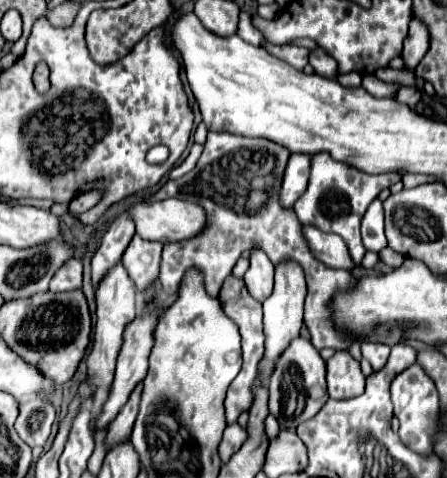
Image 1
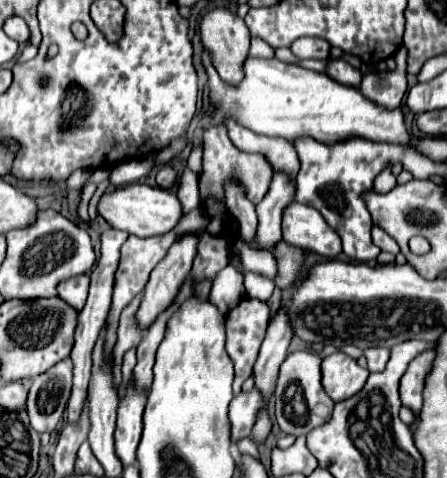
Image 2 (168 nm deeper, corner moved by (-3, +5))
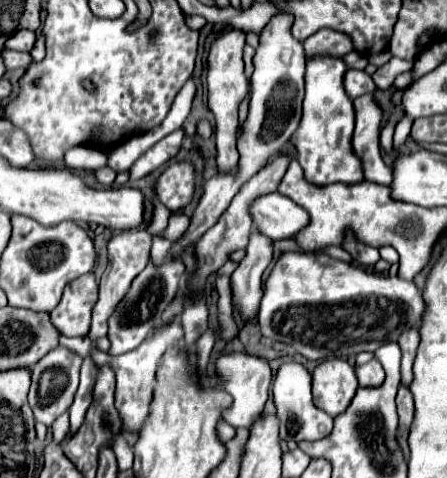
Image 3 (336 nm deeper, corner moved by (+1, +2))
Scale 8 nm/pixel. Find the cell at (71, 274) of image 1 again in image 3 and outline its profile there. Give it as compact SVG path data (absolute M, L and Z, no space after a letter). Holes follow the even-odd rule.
M86 273L66 285L62 301L50 319L54 327L66 337L84 337L90 329L90 313L98 301L98 283L94 273Z

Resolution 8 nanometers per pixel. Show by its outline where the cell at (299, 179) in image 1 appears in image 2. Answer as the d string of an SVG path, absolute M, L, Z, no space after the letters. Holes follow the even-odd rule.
M276 174L262 202L256 206L258 230L248 242L254 250L272 250L282 240L282 210L292 202L296 190L292 182L286 182L284 174Z

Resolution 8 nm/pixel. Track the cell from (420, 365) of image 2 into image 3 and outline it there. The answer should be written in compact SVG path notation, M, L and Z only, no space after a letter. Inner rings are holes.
M410 329L406 333L402 333L400 337L400 347L402 347L402 385L410 387L412 381L412 365L414 365L414 357L420 345L420 335L418 329Z

